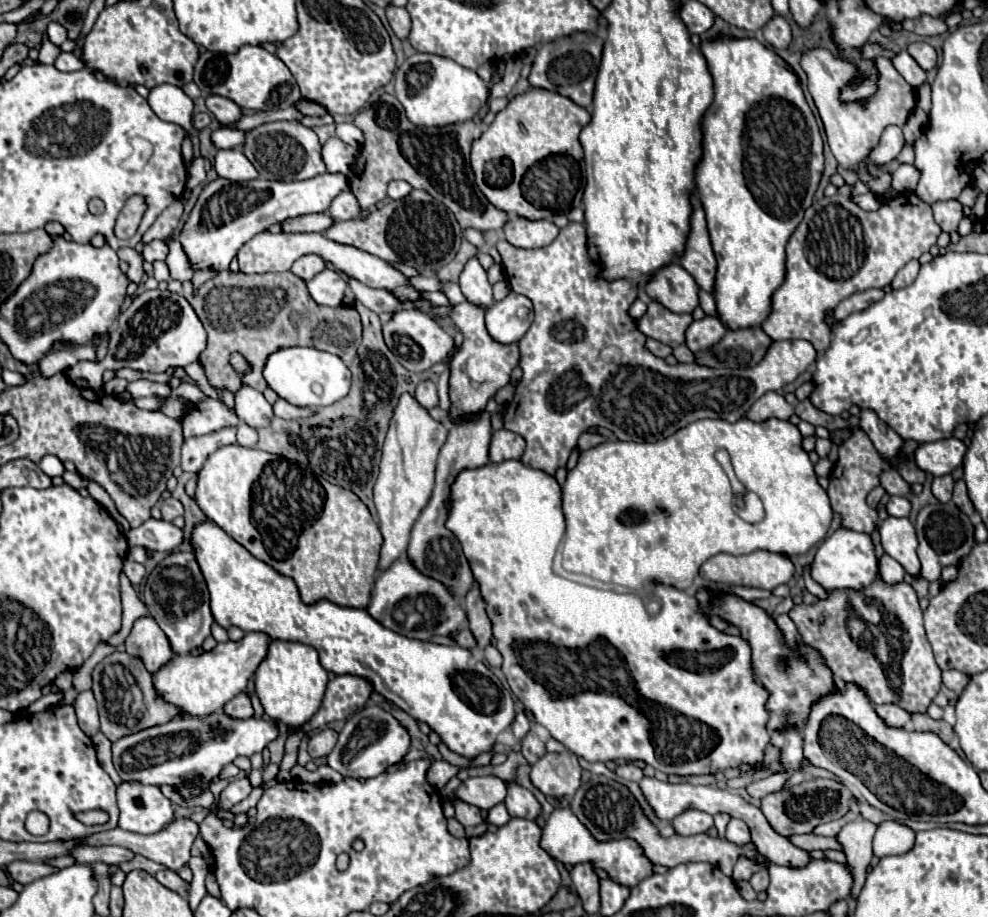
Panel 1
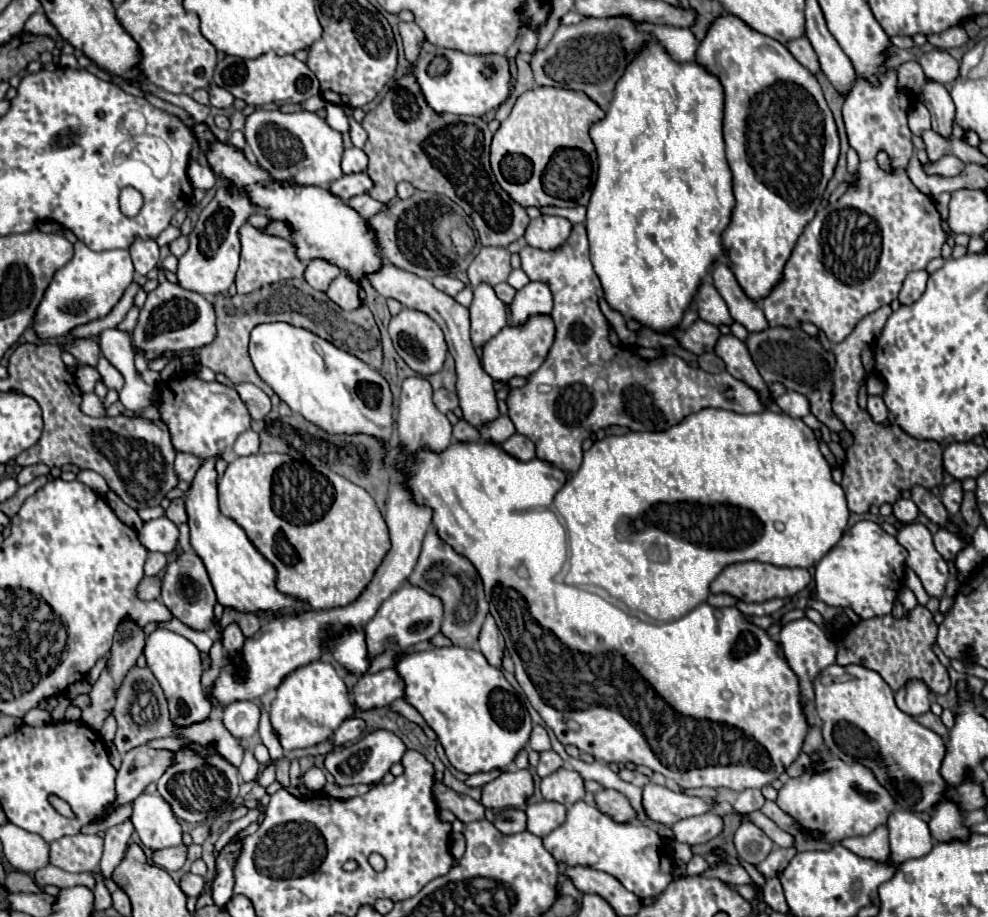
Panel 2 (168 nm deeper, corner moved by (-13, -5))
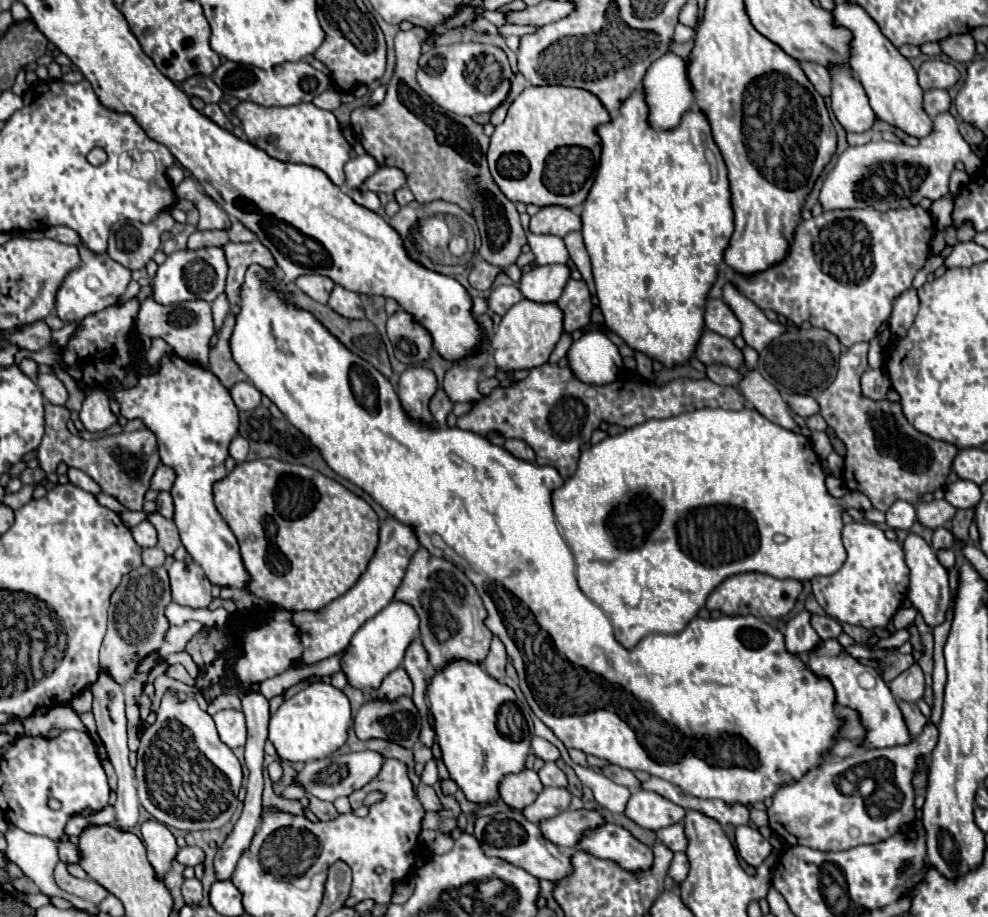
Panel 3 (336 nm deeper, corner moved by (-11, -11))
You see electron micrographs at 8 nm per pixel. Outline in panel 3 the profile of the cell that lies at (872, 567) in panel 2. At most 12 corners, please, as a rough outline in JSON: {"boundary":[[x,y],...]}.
{"boundary":[[846,524],[812,592],[838,622],[886,628],[908,592],[902,546]]}

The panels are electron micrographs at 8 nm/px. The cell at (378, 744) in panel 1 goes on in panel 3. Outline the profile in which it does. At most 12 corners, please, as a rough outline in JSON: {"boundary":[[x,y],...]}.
{"boundary":[[372,750],[306,762],[296,780],[334,802],[372,782],[384,756]]}

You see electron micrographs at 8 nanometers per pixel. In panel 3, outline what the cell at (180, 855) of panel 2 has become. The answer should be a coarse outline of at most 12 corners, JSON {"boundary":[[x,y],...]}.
{"boundary":[[184,846],[178,850],[176,862],[196,866],[204,862],[200,848]]}

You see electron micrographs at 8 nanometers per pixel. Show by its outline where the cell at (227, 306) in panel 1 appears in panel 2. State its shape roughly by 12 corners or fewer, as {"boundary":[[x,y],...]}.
{"boundary":[[304,278],[212,304],[218,334],[200,364],[232,384],[272,388],[256,374],[248,336],[278,320],[382,366],[366,306],[346,312]]}

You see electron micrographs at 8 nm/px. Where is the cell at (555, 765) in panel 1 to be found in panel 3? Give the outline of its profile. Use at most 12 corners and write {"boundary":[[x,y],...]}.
{"boundary":[[544,788],[522,814],[542,822],[572,802],[566,788]]}

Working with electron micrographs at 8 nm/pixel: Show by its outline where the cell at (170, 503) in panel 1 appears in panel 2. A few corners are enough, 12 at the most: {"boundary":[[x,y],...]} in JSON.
{"boundary":[[174,498],[166,516],[178,526],[186,522],[184,500]]}

